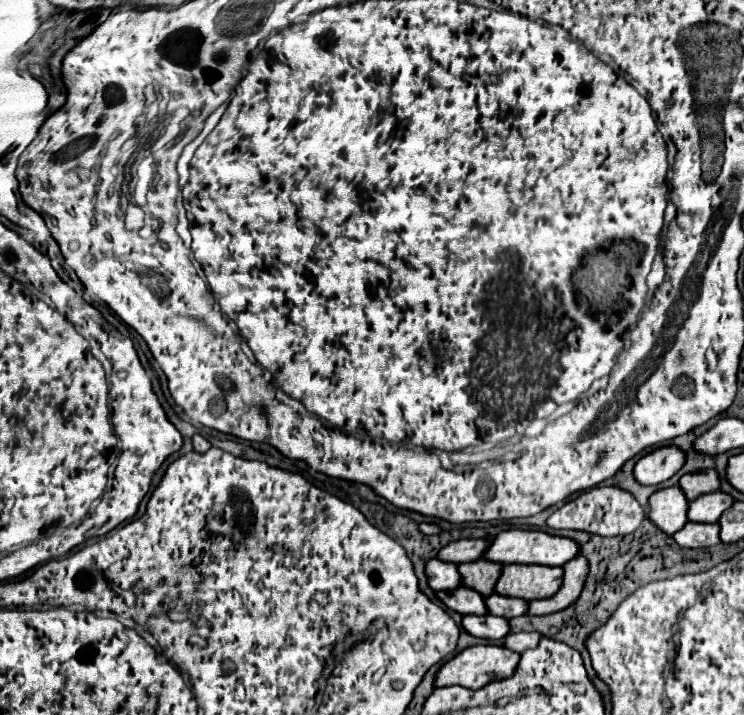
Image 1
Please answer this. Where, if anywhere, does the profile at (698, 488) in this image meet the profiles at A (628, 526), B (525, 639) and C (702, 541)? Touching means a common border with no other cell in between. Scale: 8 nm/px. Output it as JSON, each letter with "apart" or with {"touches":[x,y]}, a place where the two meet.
{"A":"apart","B":"apart","C":"apart"}

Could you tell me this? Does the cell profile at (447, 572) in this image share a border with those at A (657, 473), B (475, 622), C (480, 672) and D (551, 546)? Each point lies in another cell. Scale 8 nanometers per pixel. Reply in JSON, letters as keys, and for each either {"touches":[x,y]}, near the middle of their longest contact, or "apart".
{"A":"apart","B":"apart","C":"apart","D":"apart"}

